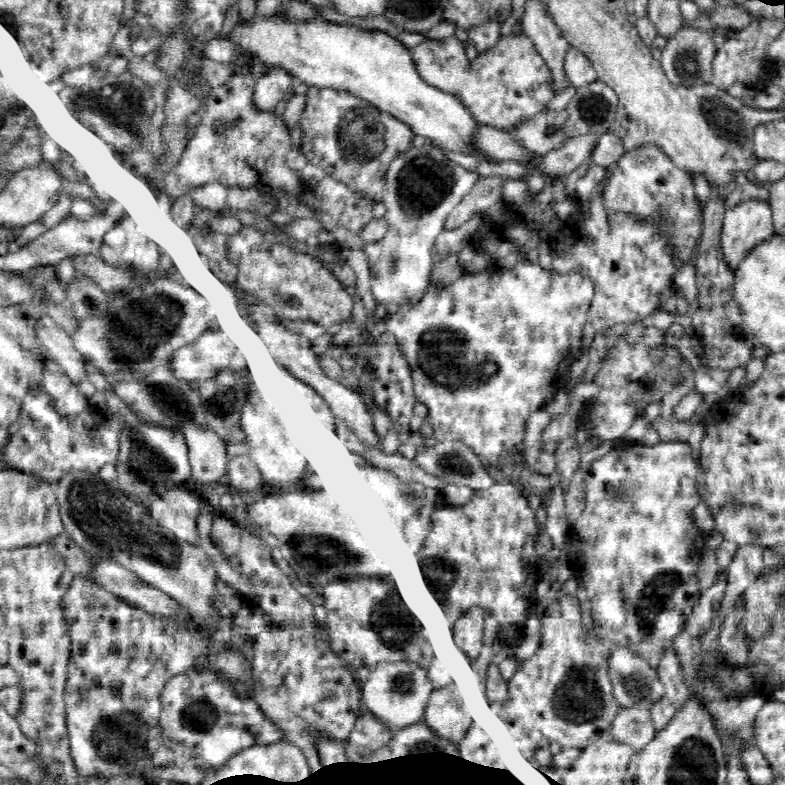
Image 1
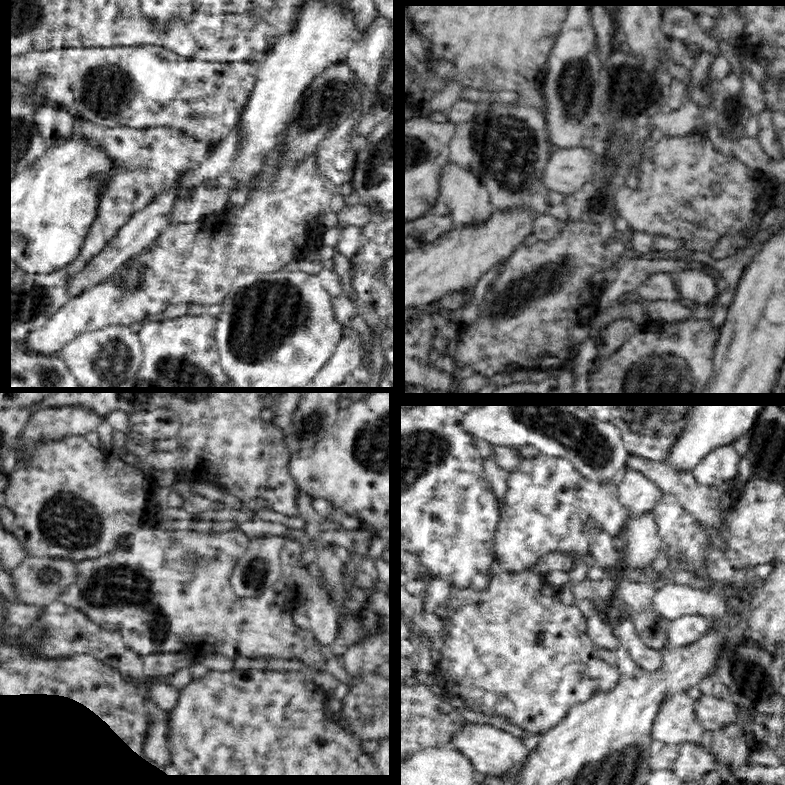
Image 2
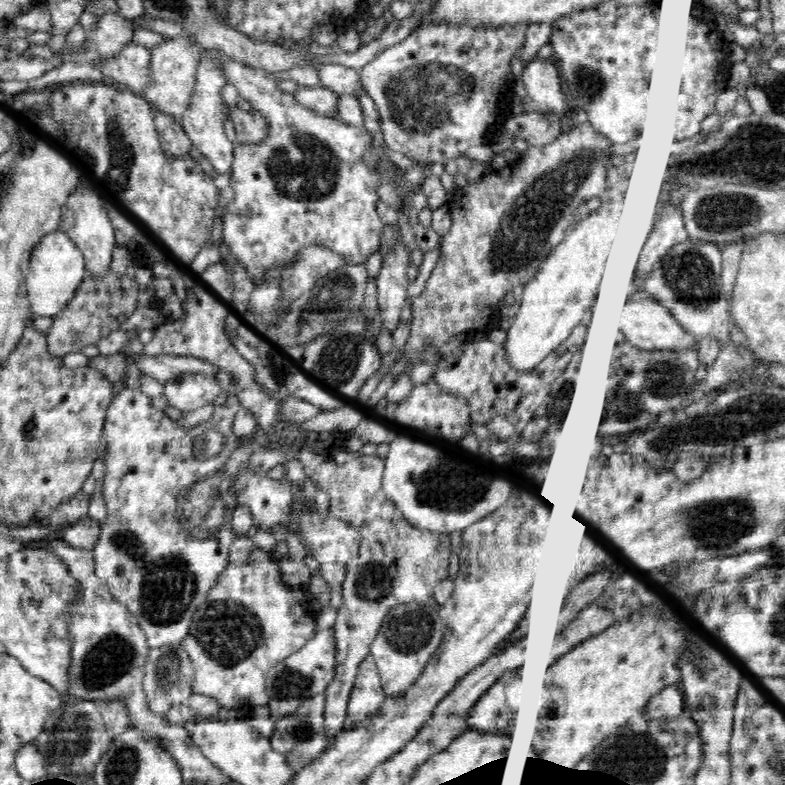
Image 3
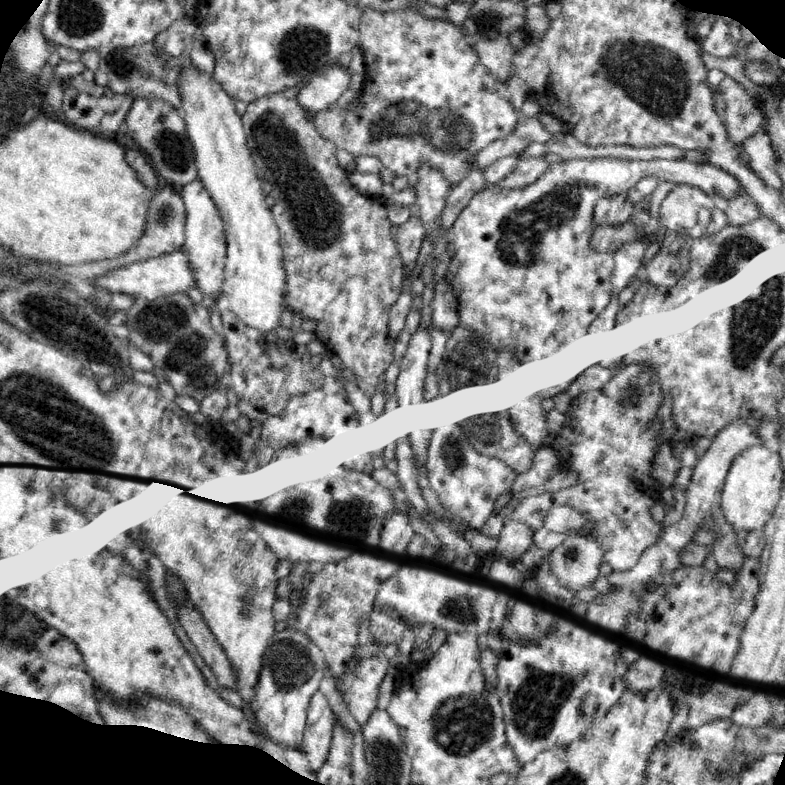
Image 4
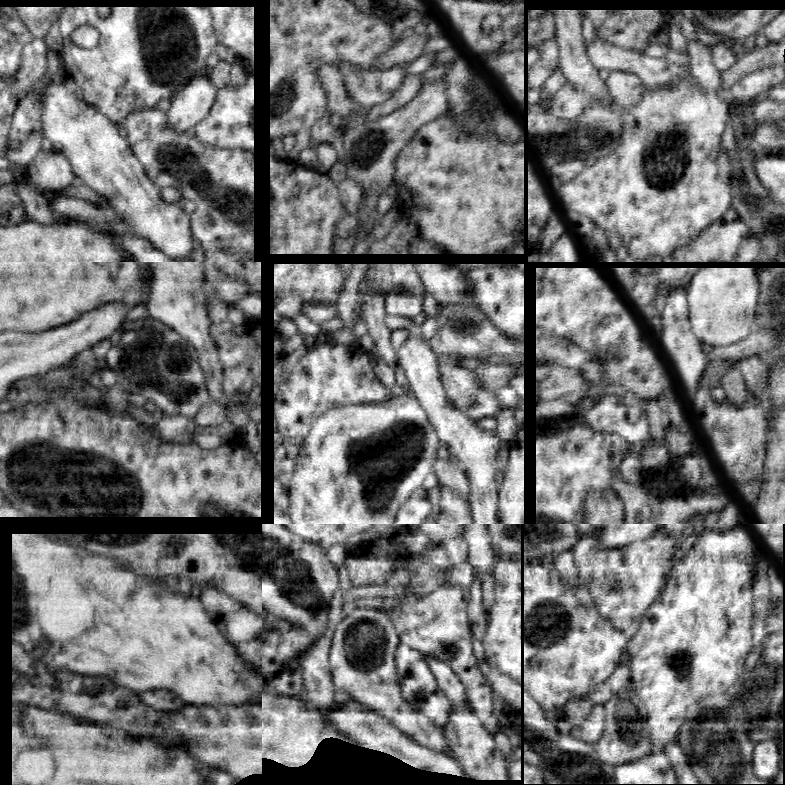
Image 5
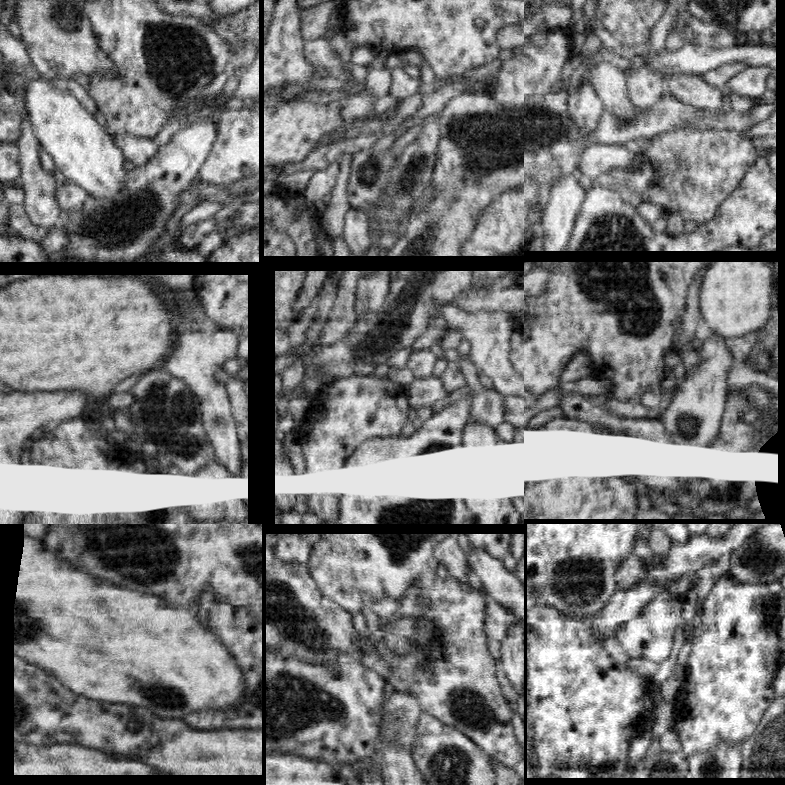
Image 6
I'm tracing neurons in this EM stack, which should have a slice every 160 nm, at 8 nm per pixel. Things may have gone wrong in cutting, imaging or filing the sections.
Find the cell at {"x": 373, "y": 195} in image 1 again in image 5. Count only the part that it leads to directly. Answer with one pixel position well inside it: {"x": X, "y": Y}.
{"x": 299, "y": 26}

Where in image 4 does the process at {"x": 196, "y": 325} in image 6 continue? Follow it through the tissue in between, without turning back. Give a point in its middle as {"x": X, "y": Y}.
{"x": 206, "y": 245}

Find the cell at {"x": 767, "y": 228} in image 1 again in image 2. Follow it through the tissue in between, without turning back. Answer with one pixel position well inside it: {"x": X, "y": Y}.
{"x": 492, "y": 752}

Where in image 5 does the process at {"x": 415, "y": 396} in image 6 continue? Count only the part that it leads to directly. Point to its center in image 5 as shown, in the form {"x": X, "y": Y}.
{"x": 478, "y": 450}

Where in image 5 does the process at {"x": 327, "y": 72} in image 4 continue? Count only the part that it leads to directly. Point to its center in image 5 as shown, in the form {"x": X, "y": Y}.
{"x": 192, "y": 104}

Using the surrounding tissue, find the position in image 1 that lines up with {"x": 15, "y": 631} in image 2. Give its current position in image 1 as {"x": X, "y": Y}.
{"x": 700, "y": 721}

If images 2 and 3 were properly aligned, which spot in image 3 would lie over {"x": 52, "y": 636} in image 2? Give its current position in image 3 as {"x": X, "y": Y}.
{"x": 115, "y": 651}

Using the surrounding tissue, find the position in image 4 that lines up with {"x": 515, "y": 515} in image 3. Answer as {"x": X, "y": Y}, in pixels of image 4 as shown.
{"x": 236, "y": 525}

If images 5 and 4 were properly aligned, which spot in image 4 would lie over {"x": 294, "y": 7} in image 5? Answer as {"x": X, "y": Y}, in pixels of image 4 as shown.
{"x": 421, "y": 45}

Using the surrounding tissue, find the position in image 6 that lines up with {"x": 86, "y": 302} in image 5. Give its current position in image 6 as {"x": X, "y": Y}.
{"x": 93, "y": 364}

